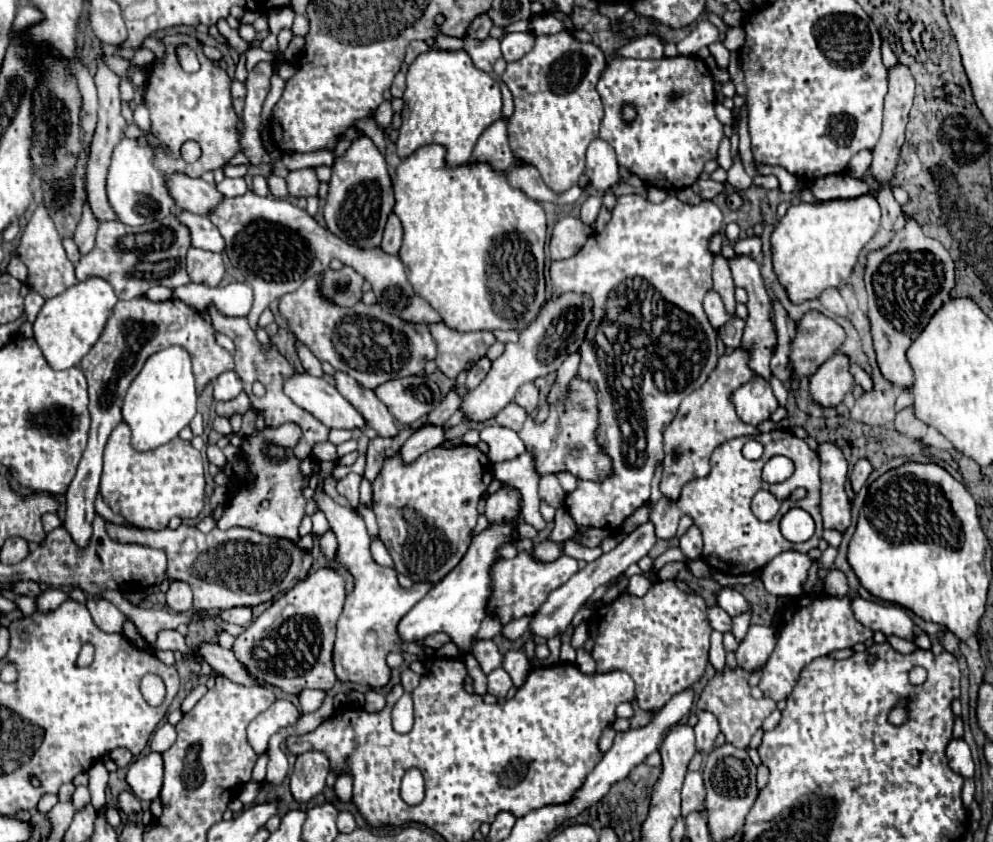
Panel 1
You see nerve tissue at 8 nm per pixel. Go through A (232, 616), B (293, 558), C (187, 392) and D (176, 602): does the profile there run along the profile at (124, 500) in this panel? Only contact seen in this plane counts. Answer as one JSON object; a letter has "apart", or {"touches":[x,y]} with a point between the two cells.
{"A":"apart","B":{"touches":[147,528]},"C":{"touches":[147,450]},"D":"apart"}

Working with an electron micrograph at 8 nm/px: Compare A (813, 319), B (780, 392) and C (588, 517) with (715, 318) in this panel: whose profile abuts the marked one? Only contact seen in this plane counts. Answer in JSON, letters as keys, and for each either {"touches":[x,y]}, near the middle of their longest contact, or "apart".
{"A":"apart","B":"apart","C":{"touches":[704,309]}}

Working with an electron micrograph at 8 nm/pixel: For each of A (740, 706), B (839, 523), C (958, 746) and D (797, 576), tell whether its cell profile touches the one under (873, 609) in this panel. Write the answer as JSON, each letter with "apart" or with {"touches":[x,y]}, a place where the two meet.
{"A":"apart","B":"apart","C":"apart","D":"apart"}

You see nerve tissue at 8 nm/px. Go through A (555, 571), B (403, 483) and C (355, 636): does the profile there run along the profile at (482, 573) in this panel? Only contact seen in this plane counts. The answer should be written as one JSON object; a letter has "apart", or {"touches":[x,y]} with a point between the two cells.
{"A":{"touches":[490,585]},"B":{"touches":[457,564]},"C":{"touches":[407,612]}}

